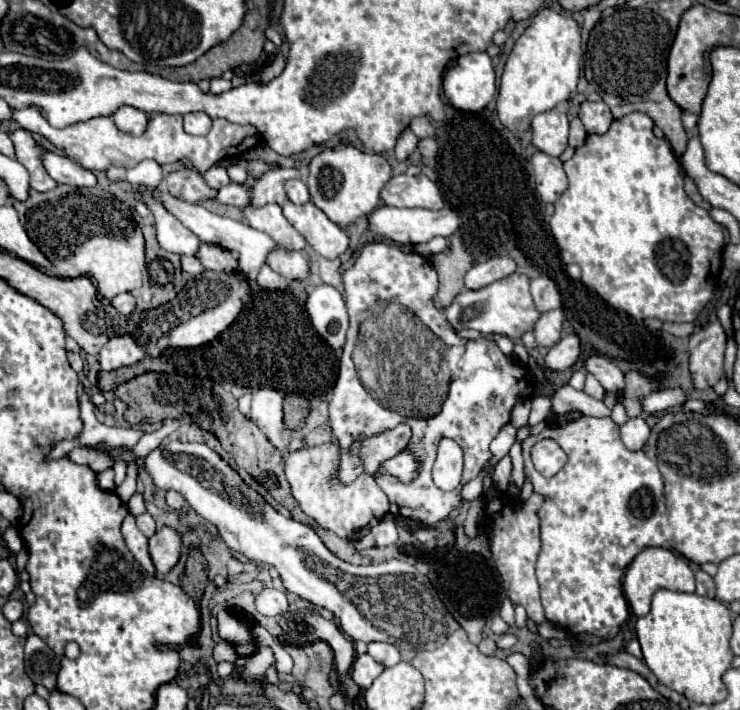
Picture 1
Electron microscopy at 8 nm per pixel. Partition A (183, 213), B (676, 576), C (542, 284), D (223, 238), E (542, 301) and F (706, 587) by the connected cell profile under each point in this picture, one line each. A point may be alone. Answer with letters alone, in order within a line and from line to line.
A D
B
C E
F

